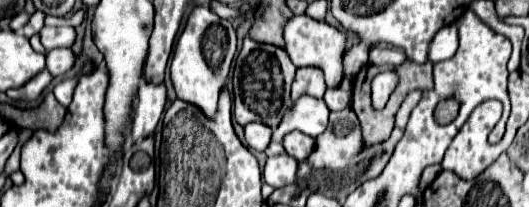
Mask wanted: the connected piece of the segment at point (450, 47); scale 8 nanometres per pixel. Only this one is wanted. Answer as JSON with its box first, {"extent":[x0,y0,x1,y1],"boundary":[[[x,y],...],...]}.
{"extent":[431,23,459,63],"boundary":[[[453,23],[443,27],[435,35],[435,41],[431,41],[431,61],[439,63],[443,59],[451,59],[457,49],[459,49],[459,33],[457,33],[457,25]]]}

